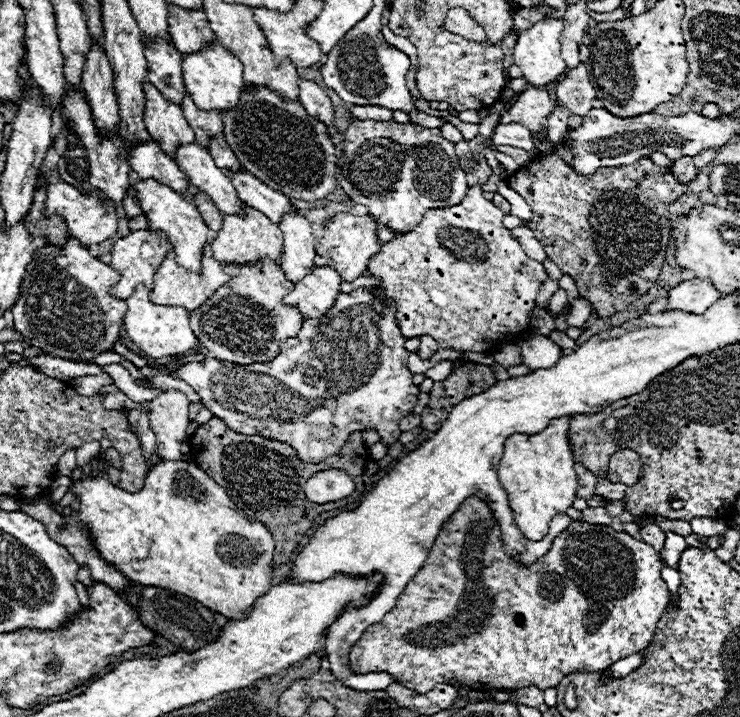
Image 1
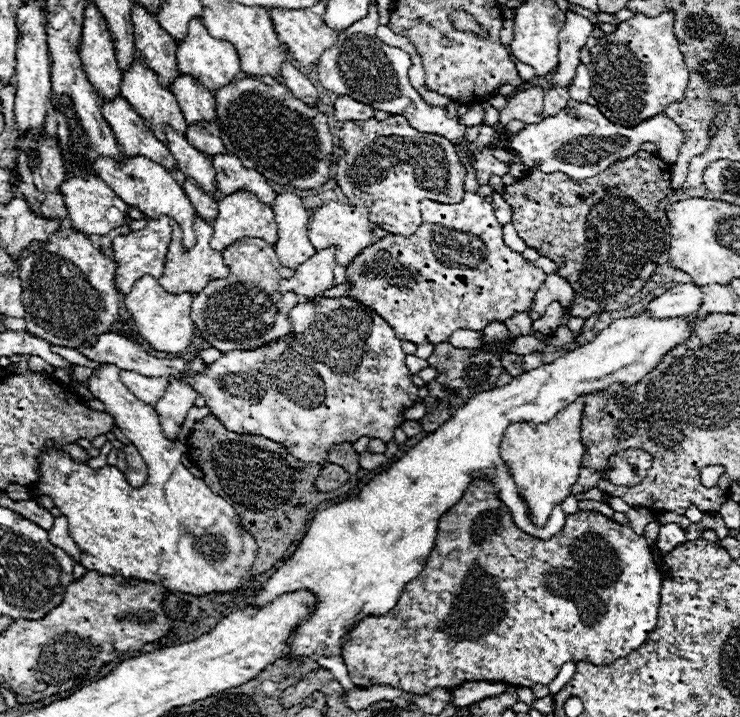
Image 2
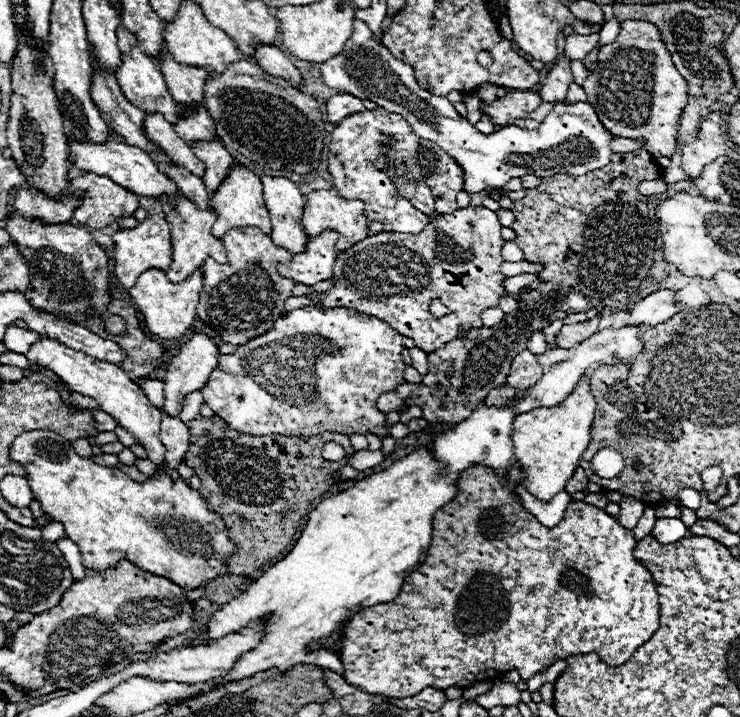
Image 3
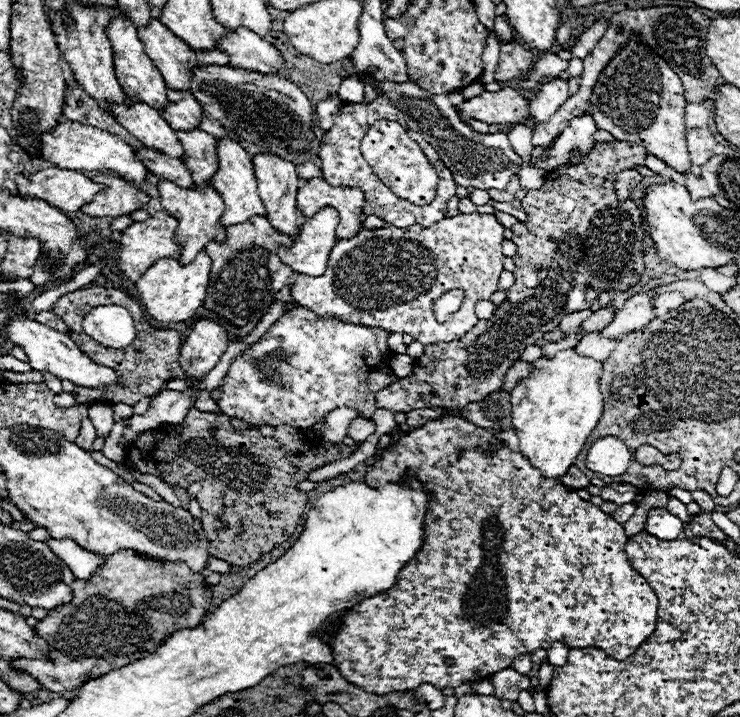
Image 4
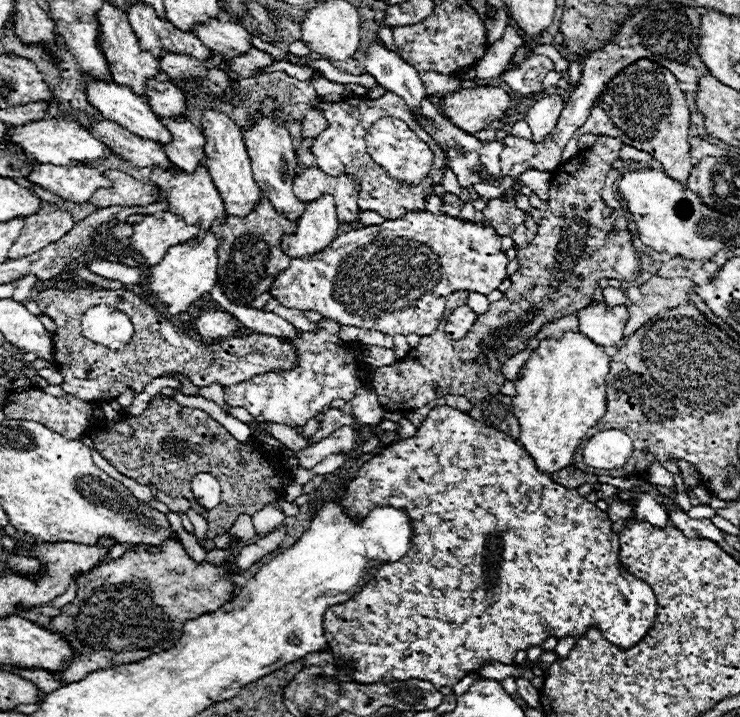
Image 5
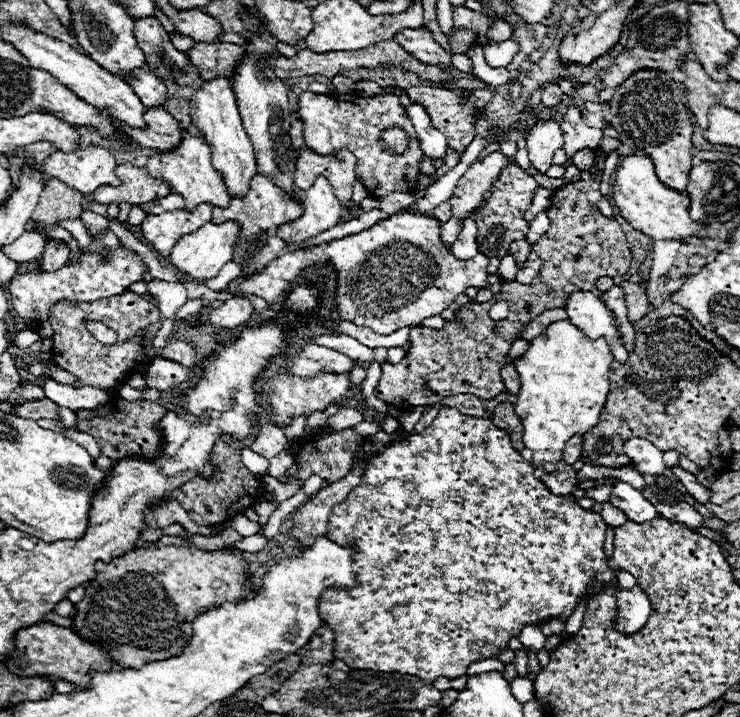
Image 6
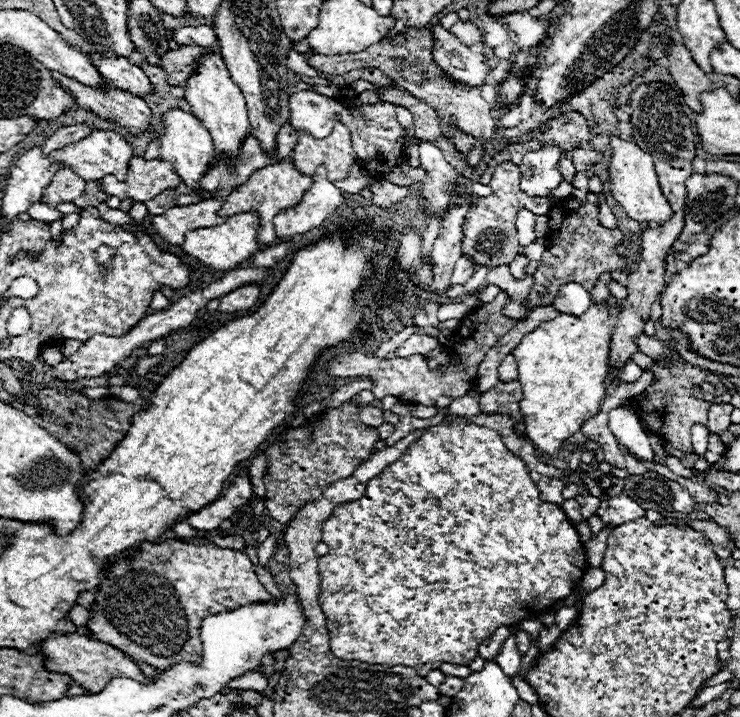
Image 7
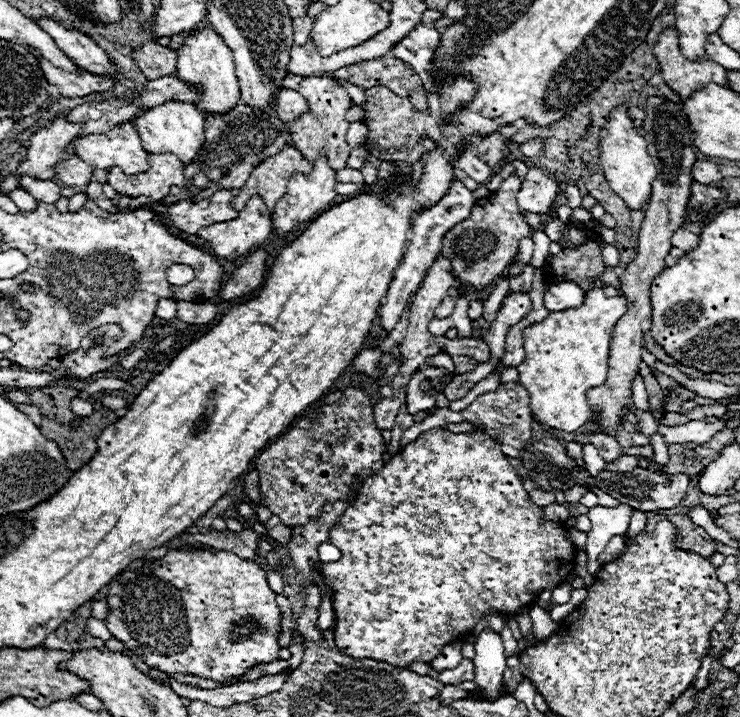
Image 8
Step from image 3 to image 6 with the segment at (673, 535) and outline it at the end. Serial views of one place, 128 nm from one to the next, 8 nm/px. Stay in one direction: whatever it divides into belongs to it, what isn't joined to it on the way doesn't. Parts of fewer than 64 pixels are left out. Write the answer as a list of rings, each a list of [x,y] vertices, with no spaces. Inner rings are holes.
[[[618,482],[612,488],[610,502],[616,508],[620,508],[634,522],[650,522],[650,520],[654,520],[654,518],[660,516],[658,510],[642,496],[642,492],[636,490],[636,488],[632,488],[626,482]]]

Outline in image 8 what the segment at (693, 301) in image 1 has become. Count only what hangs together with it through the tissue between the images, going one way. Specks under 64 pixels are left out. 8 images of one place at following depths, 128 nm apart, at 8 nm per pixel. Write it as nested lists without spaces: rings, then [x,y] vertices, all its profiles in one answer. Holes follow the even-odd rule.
[[[556,282],[544,292],[544,306],[550,312],[580,308],[584,304],[584,290],[576,282]],[[636,374],[634,382],[632,382],[632,402],[634,402],[634,408],[648,410],[648,398],[646,398],[646,390],[644,390],[644,380],[642,380],[640,374]]]

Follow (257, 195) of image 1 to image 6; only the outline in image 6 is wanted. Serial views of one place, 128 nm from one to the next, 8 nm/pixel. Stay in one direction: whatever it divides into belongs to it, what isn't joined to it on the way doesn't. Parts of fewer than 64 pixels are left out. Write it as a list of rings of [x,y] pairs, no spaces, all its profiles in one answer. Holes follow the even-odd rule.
[[[148,108],[144,118],[148,124],[148,130],[128,128],[118,120],[114,120],[114,124],[120,126],[122,132],[128,138],[132,138],[136,144],[140,144],[142,148],[150,148],[150,150],[158,150],[158,152],[170,152],[180,144],[184,130],[180,128],[178,120],[172,114],[168,114],[164,108]]]

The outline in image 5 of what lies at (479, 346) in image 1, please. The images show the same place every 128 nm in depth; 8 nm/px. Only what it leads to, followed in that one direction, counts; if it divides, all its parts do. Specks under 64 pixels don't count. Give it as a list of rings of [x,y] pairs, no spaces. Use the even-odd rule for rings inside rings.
[[[380,118],[378,122],[372,124],[372,128],[366,134],[366,152],[370,158],[380,164],[386,174],[396,180],[396,182],[406,182],[406,184],[420,184],[432,170],[432,160],[434,154],[430,148],[398,118]],[[414,212],[414,214],[406,214],[406,218],[400,220],[400,222],[384,222],[380,226],[366,226],[366,228],[360,228],[360,230],[350,230],[346,234],[340,234],[326,250],[322,250],[322,254],[316,254],[314,258],[292,258],[290,268],[284,270],[282,274],[278,274],[276,284],[270,288],[270,294],[286,308],[314,310],[314,312],[320,312],[324,318],[336,320],[342,326],[356,326],[356,328],[364,328],[364,330],[376,330],[376,332],[382,332],[382,334],[388,334],[388,336],[396,336],[396,334],[430,336],[436,330],[436,326],[440,324],[440,318],[442,318],[442,312],[444,312],[444,298],[448,294],[452,294],[456,290],[490,294],[504,280],[506,264],[508,264],[508,258],[502,250],[502,236],[498,236],[492,226],[482,224],[482,222],[460,220],[460,218],[452,218],[452,216],[444,216],[444,214]],[[458,306],[452,310],[448,322],[446,322],[446,336],[450,340],[460,340],[466,336],[466,332],[472,328],[476,320],[476,314],[468,306]]]

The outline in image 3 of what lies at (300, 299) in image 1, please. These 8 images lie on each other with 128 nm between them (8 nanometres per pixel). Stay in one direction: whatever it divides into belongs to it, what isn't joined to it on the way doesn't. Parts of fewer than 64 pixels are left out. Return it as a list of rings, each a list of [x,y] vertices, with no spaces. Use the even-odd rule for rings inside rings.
[[[326,232],[318,238],[308,238],[306,252],[292,256],[290,264],[278,266],[278,272],[304,286],[314,286],[320,280],[328,280],[336,262],[336,240],[338,234],[334,232]]]

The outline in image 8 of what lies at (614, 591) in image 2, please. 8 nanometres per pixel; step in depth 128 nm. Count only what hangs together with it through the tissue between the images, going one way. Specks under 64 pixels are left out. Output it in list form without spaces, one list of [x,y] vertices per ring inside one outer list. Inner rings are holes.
[[[436,428],[422,434],[416,442],[406,446],[406,450],[390,458],[386,466],[374,478],[364,480],[356,500],[346,508],[346,512],[340,516],[336,526],[330,530],[328,542],[342,552],[340,560],[322,562],[320,566],[326,578],[326,584],[334,592],[332,604],[334,604],[334,616],[336,616],[336,630],[334,630],[336,648],[342,654],[348,654],[350,658],[374,658],[374,660],[382,660],[402,668],[408,668],[412,662],[430,664],[434,658],[442,654],[444,646],[458,640],[462,642],[468,634],[472,634],[476,622],[484,618],[490,610],[496,610],[504,616],[514,616],[522,608],[530,608],[532,604],[536,604],[538,596],[544,590],[554,590],[560,584],[566,584],[570,574],[576,568],[576,546],[568,530],[560,522],[544,520],[542,508],[530,502],[528,492],[524,490],[524,482],[516,474],[516,468],[504,456],[502,446],[498,446],[498,442],[482,428],[476,428],[468,434],[454,434],[446,428]]]

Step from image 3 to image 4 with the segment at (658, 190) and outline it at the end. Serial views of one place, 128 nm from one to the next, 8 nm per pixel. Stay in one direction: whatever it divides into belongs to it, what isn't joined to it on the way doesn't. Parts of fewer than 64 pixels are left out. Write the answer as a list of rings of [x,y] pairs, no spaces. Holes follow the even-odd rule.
[[[626,170],[618,176],[614,188],[616,188],[616,194],[618,198],[628,198],[630,192],[642,182],[642,174],[638,174],[636,170]]]

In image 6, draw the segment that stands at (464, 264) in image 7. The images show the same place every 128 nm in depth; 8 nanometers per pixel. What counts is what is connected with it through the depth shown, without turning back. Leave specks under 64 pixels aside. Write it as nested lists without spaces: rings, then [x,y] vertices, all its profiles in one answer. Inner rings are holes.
[[[476,206],[470,214],[468,214],[468,218],[462,222],[462,230],[460,230],[460,234],[458,234],[458,238],[456,238],[456,242],[454,242],[454,254],[456,254],[456,258],[472,258],[472,254],[474,252],[478,252],[478,246],[476,246],[476,222],[474,222],[474,214],[480,210],[482,206]]]

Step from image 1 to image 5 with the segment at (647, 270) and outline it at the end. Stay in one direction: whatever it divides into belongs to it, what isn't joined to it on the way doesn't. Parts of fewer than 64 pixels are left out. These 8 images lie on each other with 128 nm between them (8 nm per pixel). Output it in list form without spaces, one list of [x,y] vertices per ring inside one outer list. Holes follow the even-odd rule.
[[[600,136],[598,142],[590,148],[584,148],[578,156],[572,160],[560,164],[552,172],[552,184],[550,184],[550,198],[548,204],[544,204],[536,194],[530,194],[528,200],[534,208],[542,212],[542,220],[538,224],[538,232],[532,238],[532,242],[526,248],[516,246],[516,260],[520,262],[520,270],[510,276],[512,286],[508,292],[504,292],[502,300],[492,302],[490,310],[486,314],[480,314],[466,334],[466,338],[454,342],[448,340],[442,330],[436,330],[432,336],[426,336],[420,340],[416,348],[408,352],[408,356],[392,366],[377,368],[373,374],[371,385],[376,391],[378,400],[386,410],[416,410],[426,406],[428,402],[442,398],[446,394],[464,396],[470,402],[476,402],[484,394],[496,394],[500,386],[506,382],[502,374],[502,364],[512,356],[518,354],[528,346],[528,342],[540,332],[540,328],[548,322],[554,322],[562,316],[574,314],[590,304],[592,292],[598,286],[598,280],[620,280],[620,282],[634,282],[640,274],[640,258],[636,254],[636,248],[632,246],[632,234],[630,234],[630,214],[622,208],[612,210],[602,200],[602,186],[606,180],[608,170],[612,170],[612,162],[618,160],[618,152],[622,148],[620,138]]]

